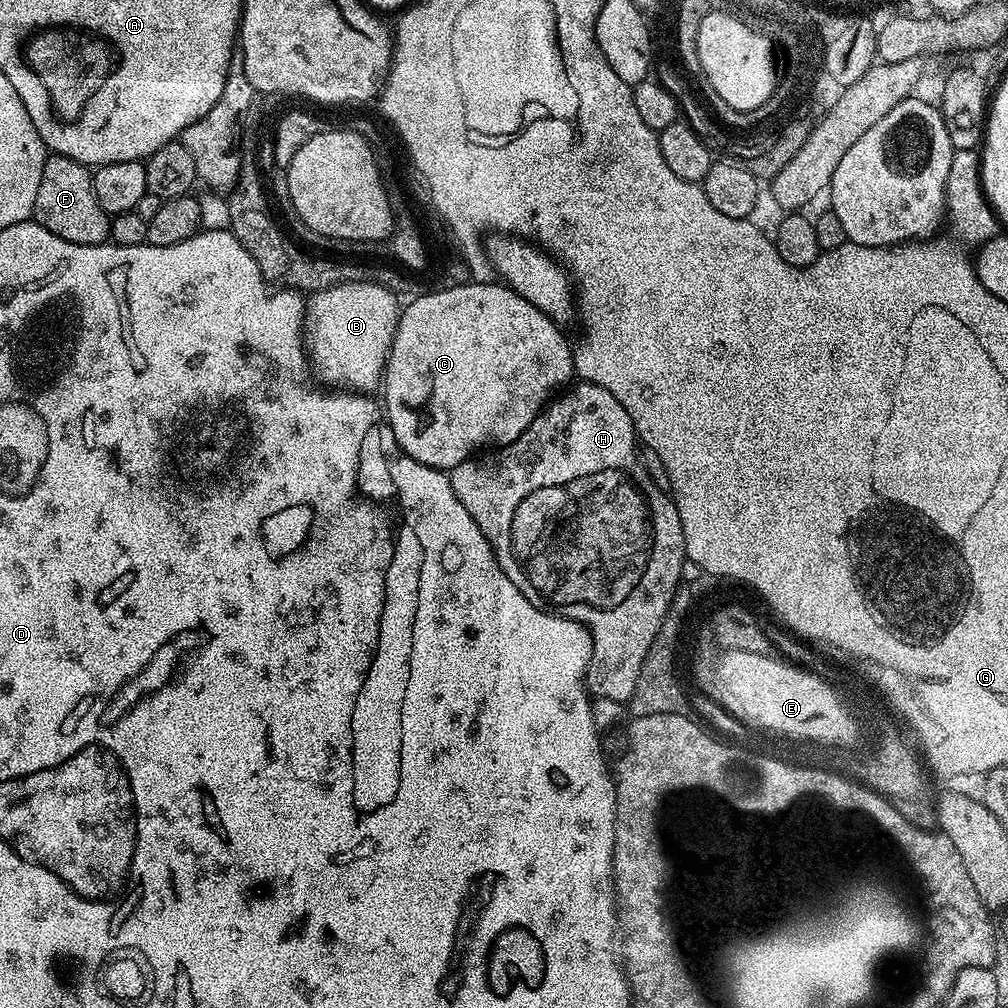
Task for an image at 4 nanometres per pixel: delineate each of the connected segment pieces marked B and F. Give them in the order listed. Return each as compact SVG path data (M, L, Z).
M354 282L339 284L321 292L311 293L306 304L306 351L311 371L325 380L325 385L336 390L351 390L357 394L372 394L381 387L388 355L396 337L402 304L397 293L386 290L381 284Z
M52 154L44 161L34 220L50 230L50 234L58 234L58 238L66 242L102 244L109 239L110 217L102 210L102 206L98 206L98 198L94 198L92 172L85 165L65 156Z

